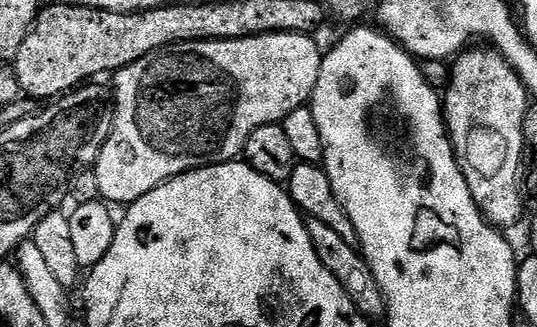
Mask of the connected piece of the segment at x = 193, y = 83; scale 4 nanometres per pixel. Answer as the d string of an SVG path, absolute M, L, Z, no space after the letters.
M263 33L257 37L243 37L229 41L187 41L154 51L130 63L124 69L117 69L114 74L116 85L114 84L112 130L104 141L94 166L100 197L113 206L127 207L142 199L142 195L154 191L163 181L168 181L171 177L188 173L191 169L202 169L205 165L220 165L224 161L237 160L243 154L250 135L258 131L258 127L281 124L286 119L286 115L290 115L290 111L305 108L311 102L312 92L318 83L318 71L324 62L322 49L316 46L316 39L315 36L307 33Z

